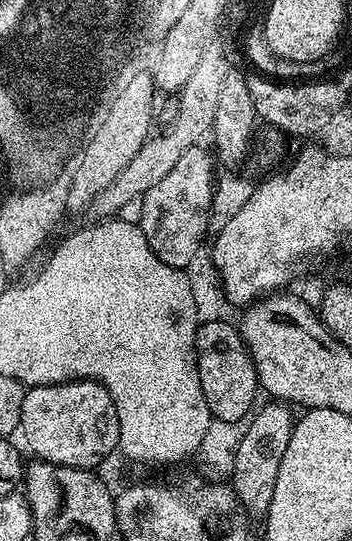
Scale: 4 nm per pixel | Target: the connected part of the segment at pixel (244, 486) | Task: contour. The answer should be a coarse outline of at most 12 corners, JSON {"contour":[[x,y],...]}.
{"contour":[[285,402],[248,419],[231,489],[250,519],[269,512],[295,425]]}

